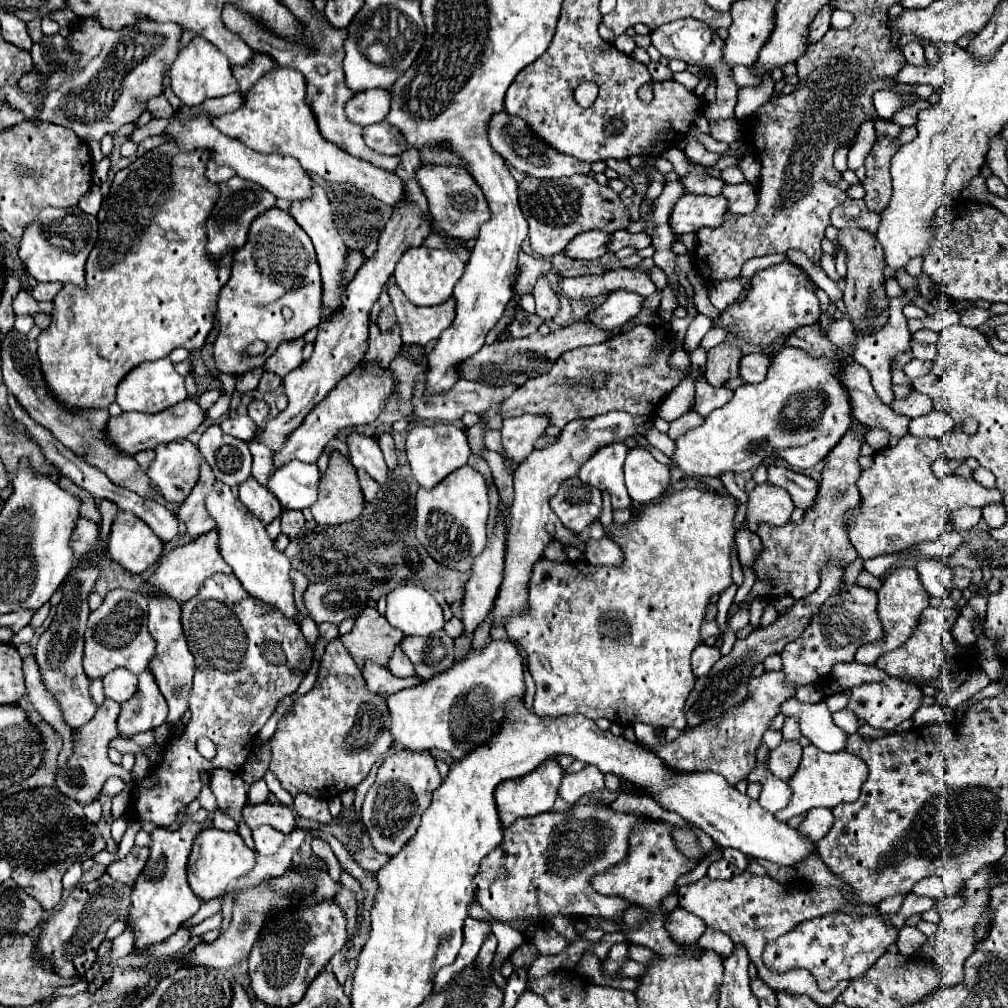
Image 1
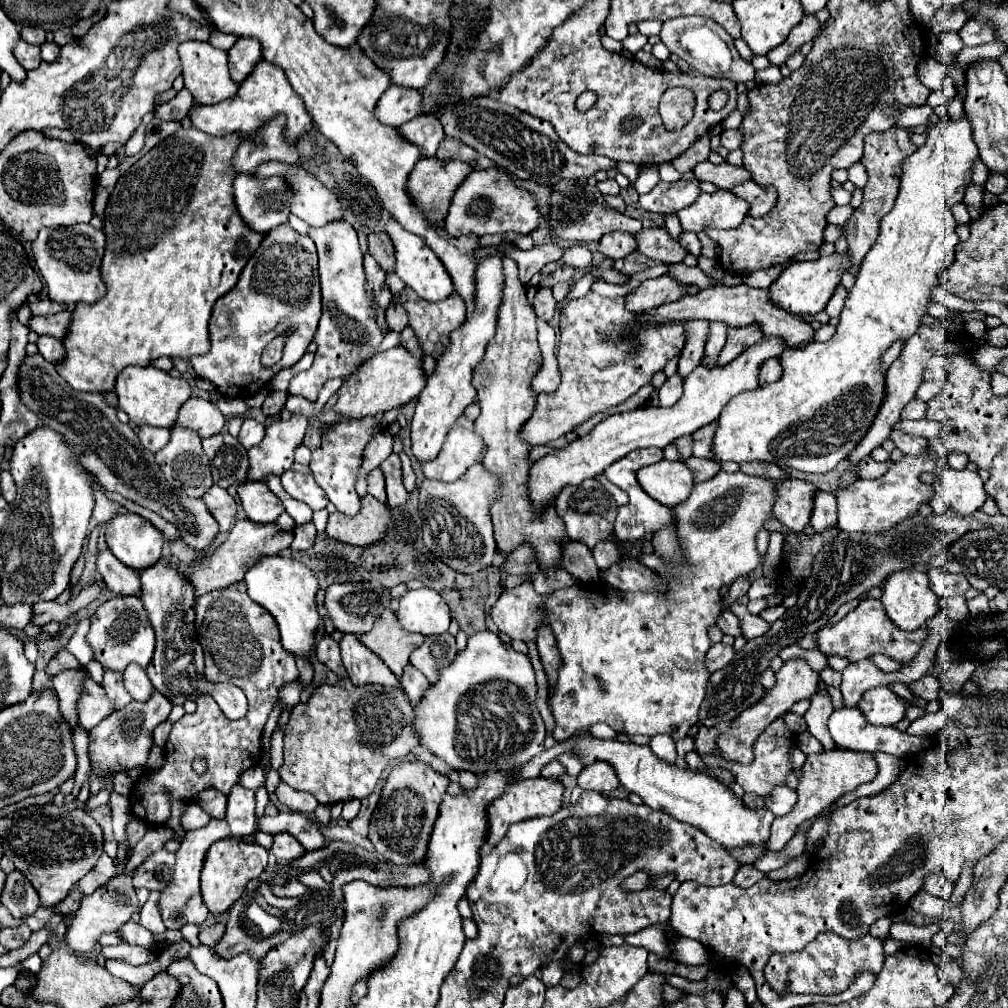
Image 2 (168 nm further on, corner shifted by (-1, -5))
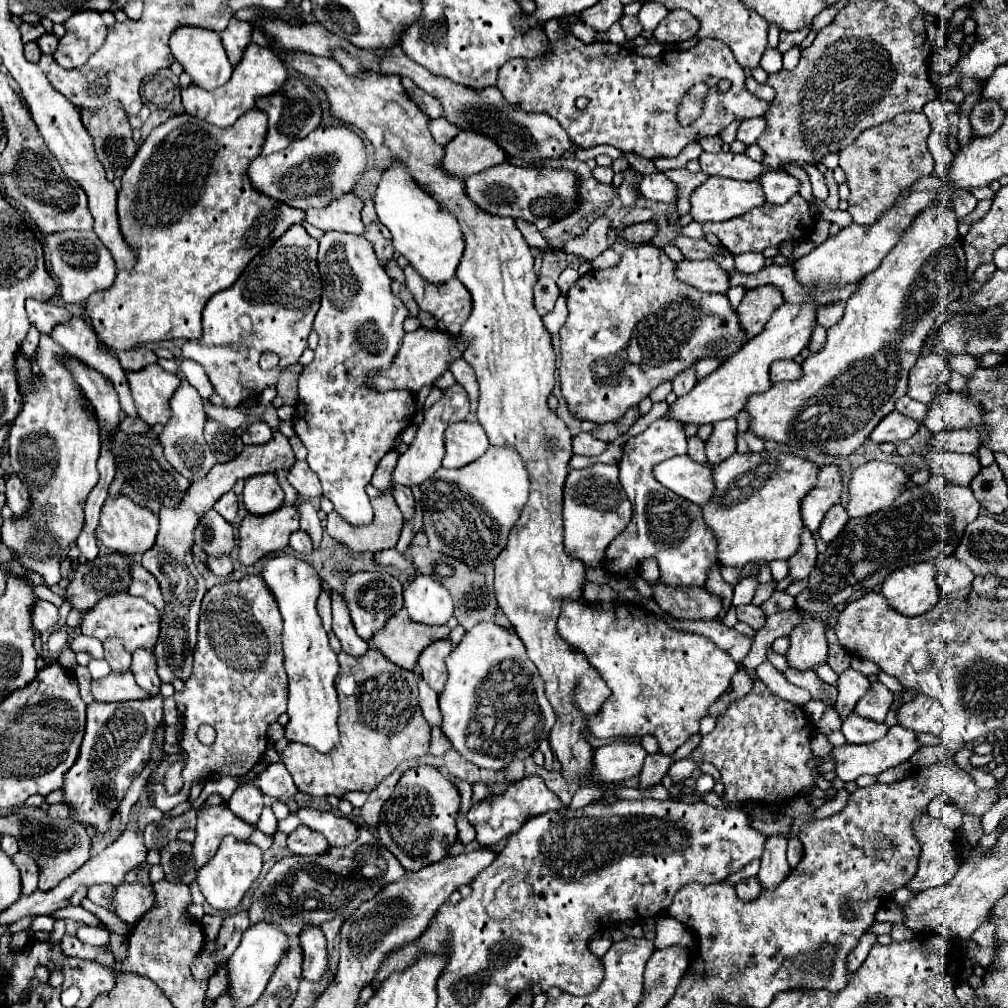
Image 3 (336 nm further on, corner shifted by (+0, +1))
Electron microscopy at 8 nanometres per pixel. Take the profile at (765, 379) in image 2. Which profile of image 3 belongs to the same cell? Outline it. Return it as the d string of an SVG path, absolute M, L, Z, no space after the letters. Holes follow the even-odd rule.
M776 360L770 366L770 380L782 382L782 380L794 380L800 378L800 364L794 360Z

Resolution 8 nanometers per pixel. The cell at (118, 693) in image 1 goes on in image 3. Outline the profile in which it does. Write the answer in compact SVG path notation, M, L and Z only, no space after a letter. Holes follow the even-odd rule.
M136 650L132 654L132 666L130 672L136 678L136 684L140 688L144 688L148 694L158 694L160 692L160 680L156 674L156 666L154 666L154 654L148 650Z

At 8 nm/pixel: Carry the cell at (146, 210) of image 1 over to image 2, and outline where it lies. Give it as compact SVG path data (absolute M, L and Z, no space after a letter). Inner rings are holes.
M179 128L173 136L169 136L167 140L159 142L155 148L151 148L143 158L139 158L115 184L109 204L105 208L105 220L103 220L103 230L107 236L107 248L105 248L105 256L103 256L103 264L101 264L101 276L107 284L107 296L95 304L83 304L79 302L75 312L73 312L73 322L69 326L69 334L63 342L65 350L67 350L67 358L57 364L57 372L67 380L67 384L75 390L87 390L87 392L109 392L115 390L115 378L117 374L131 364L137 366L147 366L151 360L159 358L159 356L171 356L171 358L191 358L197 354L207 352L209 348L209 318L211 318L211 310L213 304L217 302L217 298L221 298L223 294L227 294L239 280L241 270L245 268L247 260L255 254L255 250L261 246L263 236L259 232L251 232L247 230L243 218L239 216L237 208L235 208L235 198L233 198L233 180L237 176L235 168L231 168L231 160L235 156L235 148L241 144L243 136L235 136L235 134L227 134L221 138L215 136L207 136L205 132L199 132L197 128Z

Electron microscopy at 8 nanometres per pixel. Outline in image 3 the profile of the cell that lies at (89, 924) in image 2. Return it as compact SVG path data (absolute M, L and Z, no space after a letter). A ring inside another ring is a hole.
M120 884L112 894L112 906L118 920L136 924L154 906L154 892L140 884Z

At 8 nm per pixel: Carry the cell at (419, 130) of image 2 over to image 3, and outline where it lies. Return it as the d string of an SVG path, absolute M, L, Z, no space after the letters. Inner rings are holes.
M434 118L430 120L430 126L428 126L430 134L434 136L434 140L440 144L440 146L446 146L456 134L458 134L458 128L456 126L450 126L450 122L446 122L446 118Z

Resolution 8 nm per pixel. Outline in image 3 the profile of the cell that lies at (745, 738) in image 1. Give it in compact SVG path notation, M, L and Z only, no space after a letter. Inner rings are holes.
M806 622L792 630L790 648L786 652L788 668L802 672L826 664L828 642L824 638L824 630L824 622Z

